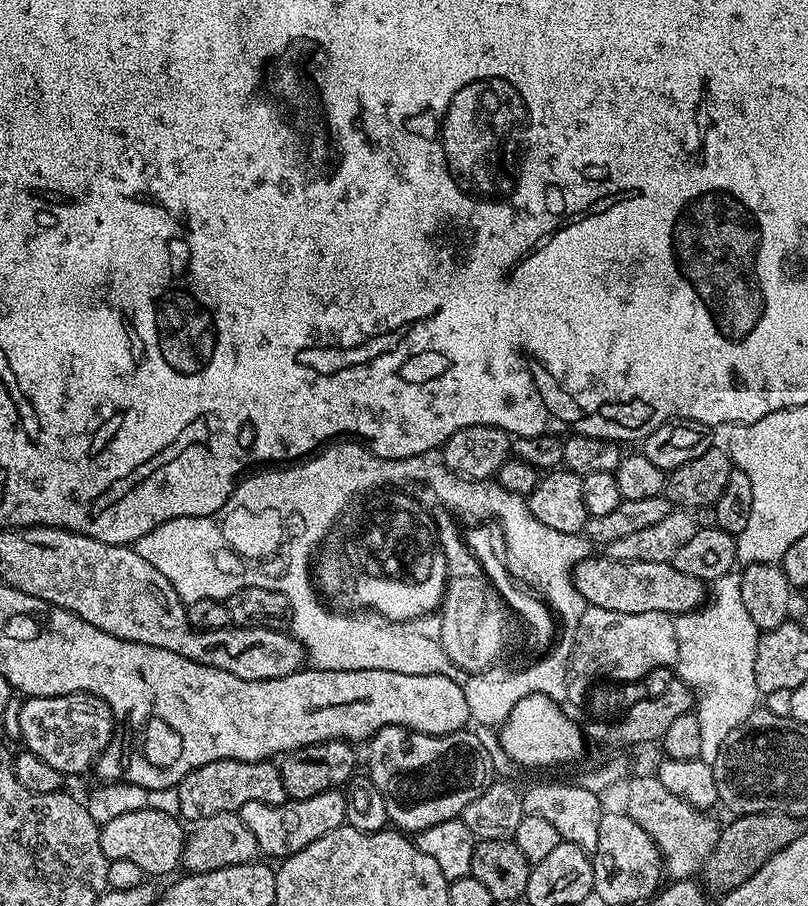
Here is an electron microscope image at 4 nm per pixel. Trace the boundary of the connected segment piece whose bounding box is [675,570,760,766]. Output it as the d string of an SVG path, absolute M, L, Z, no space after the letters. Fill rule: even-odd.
M731 571L726 575L717 577L714 584L714 602L708 609L685 616L677 616L678 660L676 670L679 676L700 694L698 698L698 713L696 719L701 727L700 760L711 765L718 756L718 749L722 746L726 735L734 730L735 726L744 722L758 706L760 689L754 677L755 643L757 641L758 627L752 621L748 609L743 603L741 595L741 573Z

